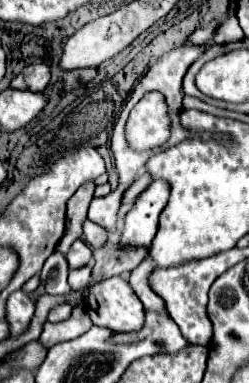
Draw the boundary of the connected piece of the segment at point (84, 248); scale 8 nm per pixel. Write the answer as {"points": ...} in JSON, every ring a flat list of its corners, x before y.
{"points":[[77,240,69,254,67,254,67,262,69,262,69,268,83,268,83,266,89,266,93,262,93,254,91,254,91,248,83,242,83,240]]}

